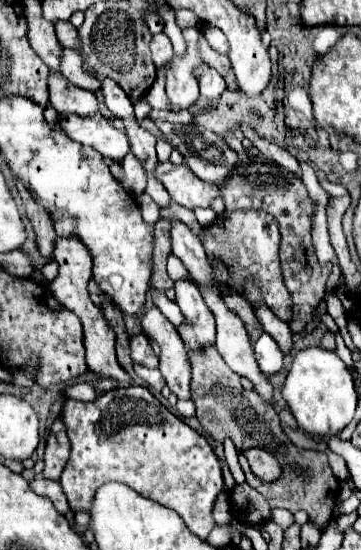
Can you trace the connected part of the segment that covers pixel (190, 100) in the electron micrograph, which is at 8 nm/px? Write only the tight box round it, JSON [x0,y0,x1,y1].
[167,29,201,111]

